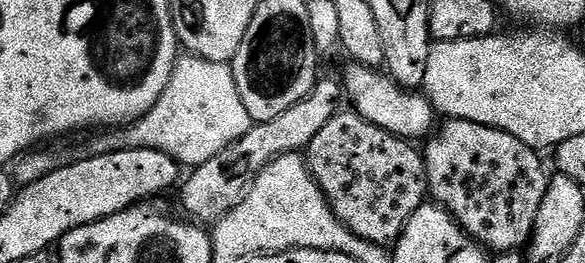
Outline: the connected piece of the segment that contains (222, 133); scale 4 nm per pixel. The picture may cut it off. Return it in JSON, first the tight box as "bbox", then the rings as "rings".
{"bbox":[85,55,252,167],"rings":[[[183,55],[175,62],[169,87],[161,91],[161,99],[153,103],[150,111],[126,127],[98,132],[101,134],[88,143],[85,153],[96,157],[126,149],[152,149],[165,151],[181,167],[194,167],[209,163],[213,155],[221,155],[221,151],[244,137],[252,124],[245,103],[241,103],[241,91],[237,91],[237,79],[233,79],[230,64]]]}

